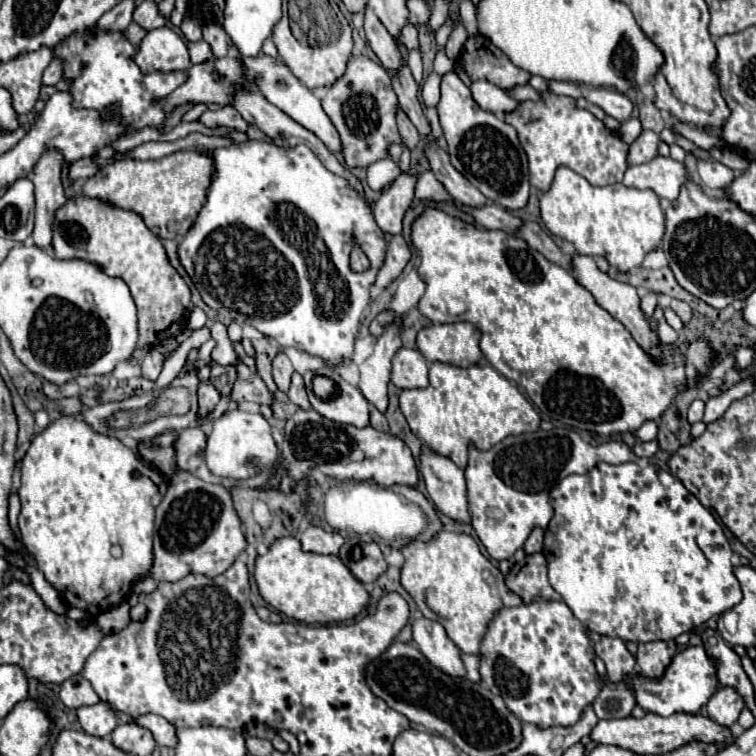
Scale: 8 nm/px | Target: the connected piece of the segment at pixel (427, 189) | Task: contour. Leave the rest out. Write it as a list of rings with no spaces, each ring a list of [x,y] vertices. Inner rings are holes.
[[[423,172],[417,178],[417,186],[415,186],[415,204],[431,204],[431,202],[453,202],[453,198],[447,194],[447,190],[437,182],[437,178],[429,172]]]

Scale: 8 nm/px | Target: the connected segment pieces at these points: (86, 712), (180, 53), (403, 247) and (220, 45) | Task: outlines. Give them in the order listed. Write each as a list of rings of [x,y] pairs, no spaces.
[[[107,702],[97,706],[83,706],[77,710],[77,718],[81,728],[95,738],[105,738],[117,728],[117,718]]]
[[[169,26],[151,30],[141,40],[137,64],[141,70],[189,70],[191,58],[183,38]]]
[[[403,234],[393,236],[393,240],[389,242],[389,250],[387,250],[385,264],[379,270],[379,274],[377,274],[375,286],[381,288],[381,290],[387,288],[403,272],[403,268],[407,266],[409,260],[411,260],[411,250],[409,250],[409,244],[405,242]]]
[[[207,22],[203,26],[203,40],[209,42],[215,58],[225,58],[227,52],[229,52],[229,46],[227,46],[227,34],[221,26],[217,26],[215,22]]]

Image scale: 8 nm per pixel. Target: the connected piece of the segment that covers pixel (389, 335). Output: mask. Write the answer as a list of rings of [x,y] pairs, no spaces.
[[[395,316],[393,326],[389,326],[389,330],[385,330],[385,334],[379,336],[373,354],[359,366],[361,370],[359,390],[381,414],[385,414],[389,406],[387,386],[391,376],[391,358],[399,348],[401,348],[399,316]]]

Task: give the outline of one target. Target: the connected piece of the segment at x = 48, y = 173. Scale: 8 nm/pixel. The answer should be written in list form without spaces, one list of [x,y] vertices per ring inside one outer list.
[[[47,150],[37,162],[33,172],[35,198],[37,198],[33,242],[39,248],[53,248],[55,212],[67,202],[61,186],[61,168],[63,158],[55,150]]]

